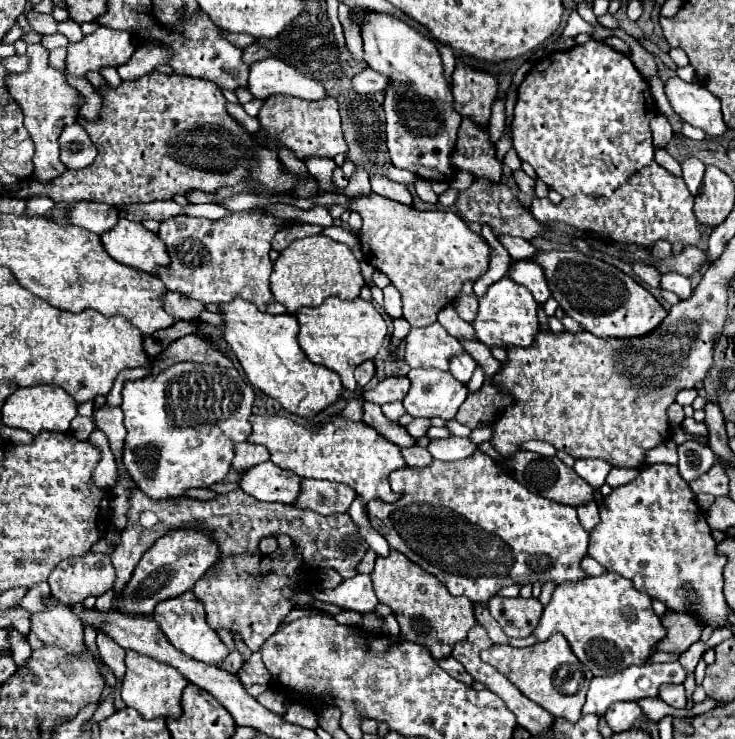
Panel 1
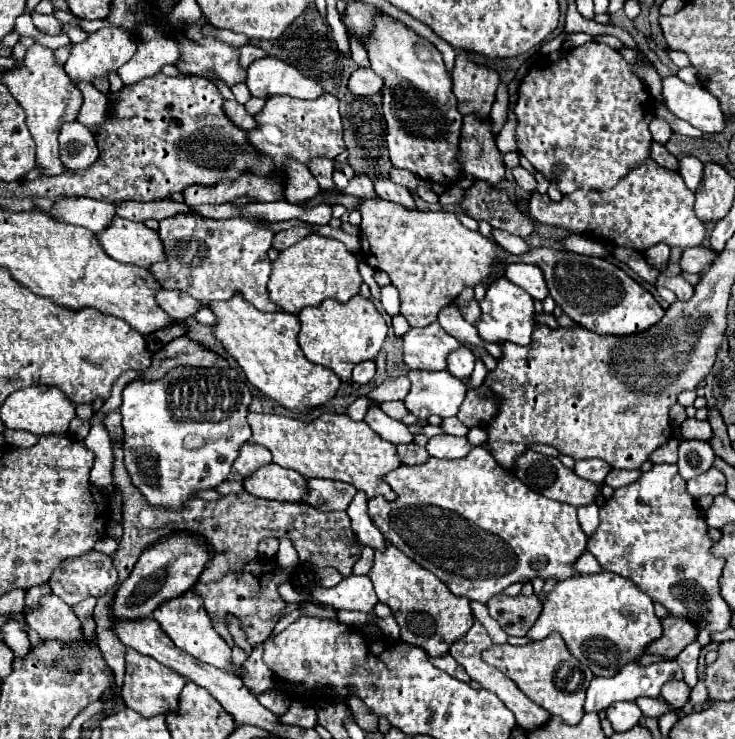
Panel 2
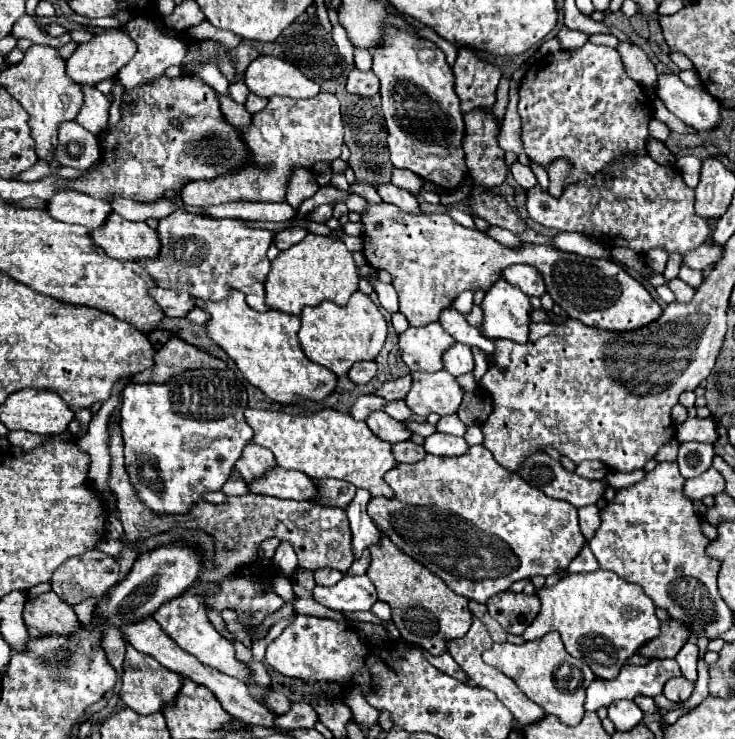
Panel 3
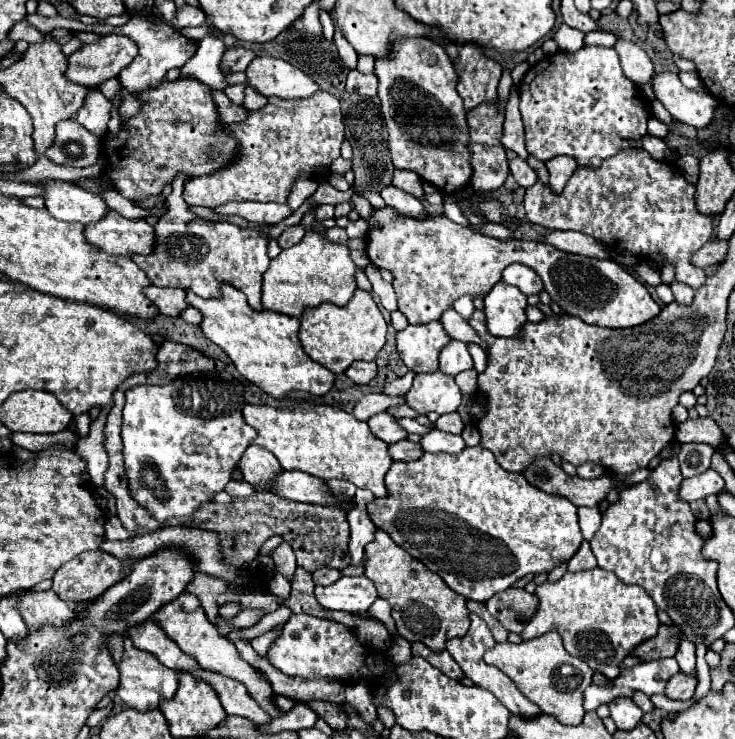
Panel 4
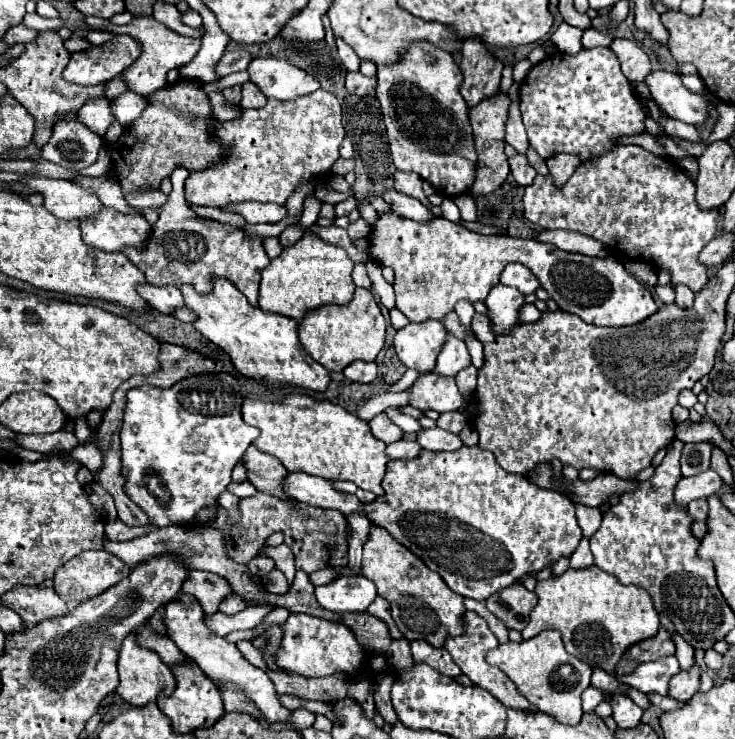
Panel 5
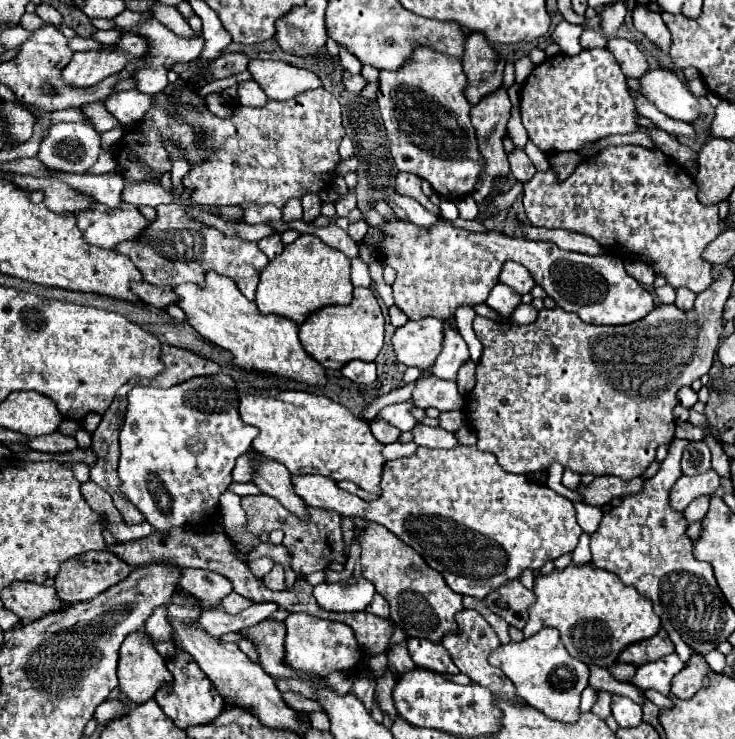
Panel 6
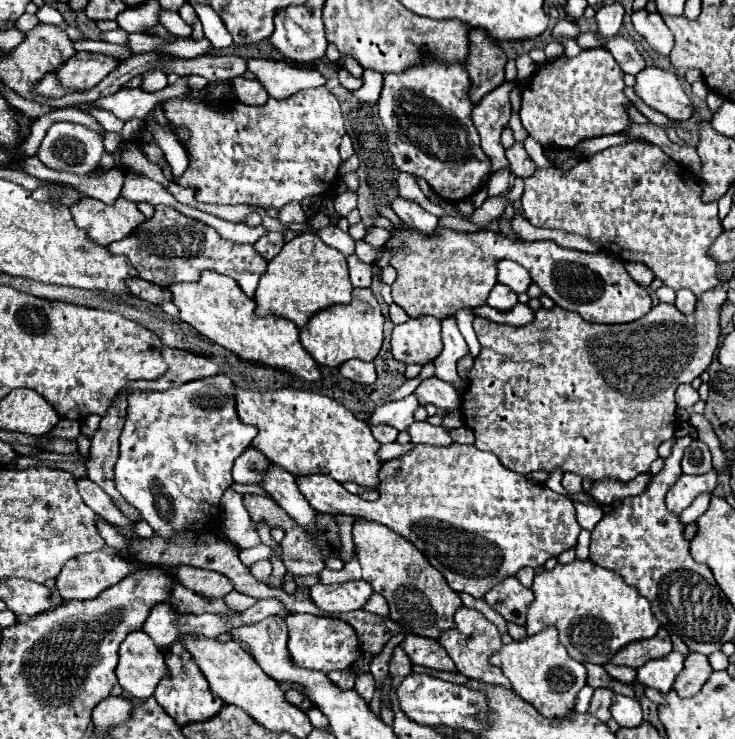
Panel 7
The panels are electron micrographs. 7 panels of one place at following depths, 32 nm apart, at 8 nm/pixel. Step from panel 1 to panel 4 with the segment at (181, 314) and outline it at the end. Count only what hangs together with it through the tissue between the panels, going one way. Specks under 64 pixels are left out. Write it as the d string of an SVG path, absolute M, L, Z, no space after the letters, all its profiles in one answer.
M148 286L146 296L160 308L164 316L180 316L186 308L186 292L180 288L158 288L158 286Z

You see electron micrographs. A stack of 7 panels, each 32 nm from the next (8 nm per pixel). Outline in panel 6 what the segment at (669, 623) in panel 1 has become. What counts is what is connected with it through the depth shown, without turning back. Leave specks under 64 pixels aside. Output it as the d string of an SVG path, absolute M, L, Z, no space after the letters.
M660 628L660 632L648 640L642 640L642 642L636 642L632 646L628 646L622 654L620 654L620 660L618 662L630 662L630 664L646 664L646 662L652 662L652 660L658 660L666 654L672 654L674 652L674 644L672 640L668 638L666 630Z

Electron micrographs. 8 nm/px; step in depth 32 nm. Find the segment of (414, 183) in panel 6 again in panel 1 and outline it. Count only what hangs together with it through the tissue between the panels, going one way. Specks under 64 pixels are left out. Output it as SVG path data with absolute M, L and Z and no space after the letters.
M390 166L390 168L386 170L386 176L388 176L390 180L394 180L394 182L402 182L402 184L414 184L414 178L416 178L416 176L412 176L410 172L398 170L398 168L394 168L394 166Z

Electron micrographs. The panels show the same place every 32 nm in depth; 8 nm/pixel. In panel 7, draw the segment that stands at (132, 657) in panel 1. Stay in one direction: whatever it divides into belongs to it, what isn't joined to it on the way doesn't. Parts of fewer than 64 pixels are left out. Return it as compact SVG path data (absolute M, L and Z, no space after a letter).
M142 630L128 634L118 654L118 684L130 698L150 698L158 682L162 678L168 678L164 656L160 656L158 646L152 644L152 638Z

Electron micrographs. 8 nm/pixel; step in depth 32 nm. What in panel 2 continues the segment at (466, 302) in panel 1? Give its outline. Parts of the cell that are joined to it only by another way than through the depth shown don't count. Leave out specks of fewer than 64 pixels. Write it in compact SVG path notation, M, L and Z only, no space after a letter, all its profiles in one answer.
M472 298L472 300L470 300L470 304L468 304L466 308L460 308L460 314L462 314L462 318L464 318L466 322L474 324L474 322L480 318L480 308L478 308L478 302Z

